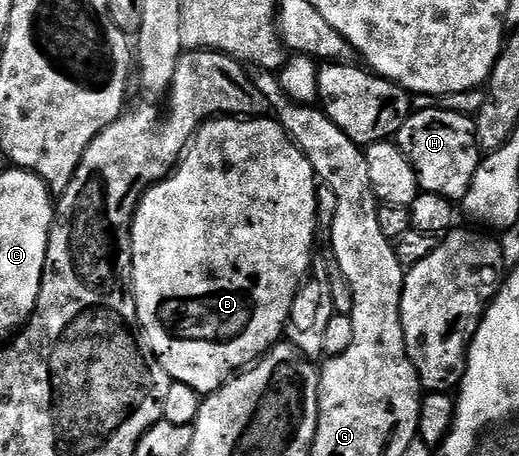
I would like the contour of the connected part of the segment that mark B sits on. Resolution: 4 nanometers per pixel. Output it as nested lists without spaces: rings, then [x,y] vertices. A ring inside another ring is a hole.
[[[221,115],[204,122],[192,138],[180,164],[157,185],[151,185],[140,199],[140,205],[132,214],[132,296],[136,298],[136,314],[140,320],[140,332],[145,346],[173,381],[186,383],[202,395],[215,393],[225,381],[249,368],[260,360],[273,345],[284,337],[290,307],[296,292],[309,276],[314,260],[312,244],[318,240],[316,231],[316,186],[318,178],[310,159],[302,155],[298,146],[288,138],[288,133],[275,119],[241,119]]]

